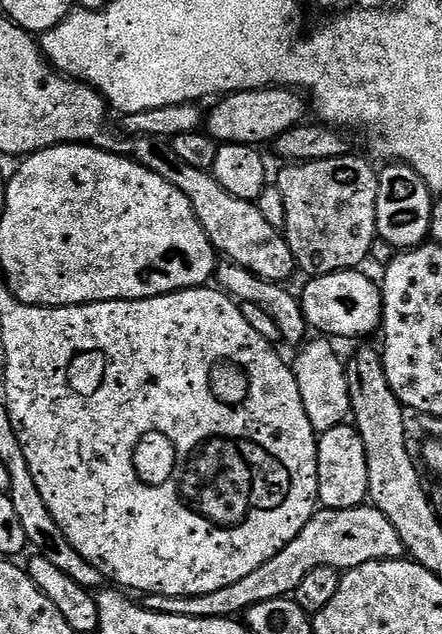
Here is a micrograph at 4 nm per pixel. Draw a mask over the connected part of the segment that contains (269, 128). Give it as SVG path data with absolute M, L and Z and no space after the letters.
M280 86L231 92L220 97L214 104L217 105L204 117L203 128L218 145L268 145L279 134L290 132L296 124L302 123L306 119L305 108L307 112L307 100L300 91Z

